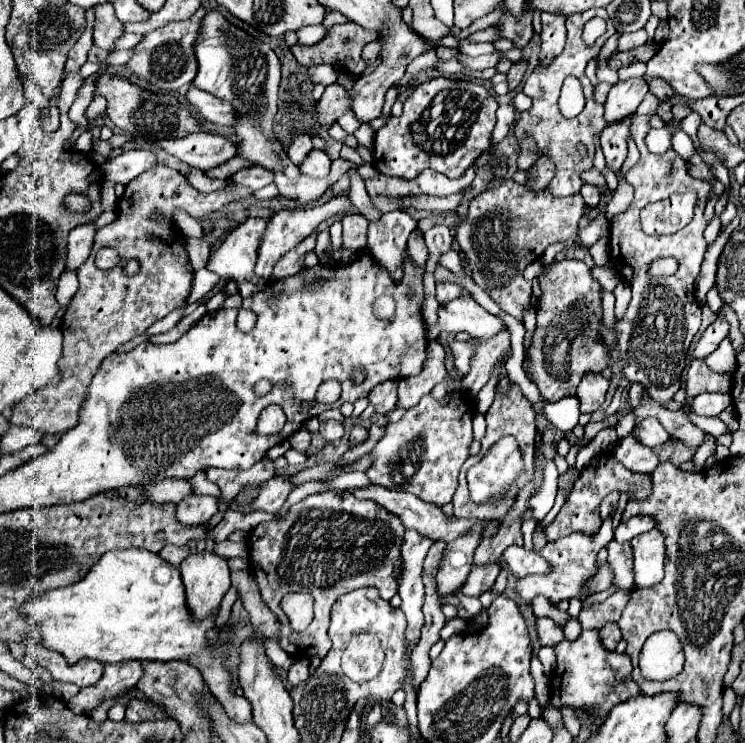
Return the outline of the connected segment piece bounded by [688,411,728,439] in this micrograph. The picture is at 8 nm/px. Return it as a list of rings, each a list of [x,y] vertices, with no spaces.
[[[691,411],[688,413],[688,418],[694,425],[697,425],[697,427],[711,434],[716,439],[728,432],[727,426],[719,417],[702,417]]]

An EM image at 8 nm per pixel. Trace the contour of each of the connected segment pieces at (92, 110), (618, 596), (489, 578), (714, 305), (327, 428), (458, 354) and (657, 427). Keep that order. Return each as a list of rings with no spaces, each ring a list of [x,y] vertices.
[[[94,95],[92,103],[90,103],[88,111],[86,111],[86,117],[88,119],[96,119],[96,117],[104,117],[104,113],[106,113],[106,101],[102,97]]]
[[[616,591],[604,603],[582,609],[578,615],[582,629],[602,629],[606,623],[616,623],[620,619],[620,613],[624,611],[624,605],[628,603],[628,597],[630,591]]]
[[[500,563],[472,565],[472,571],[468,575],[468,581],[462,587],[462,593],[466,597],[480,597],[484,591],[488,591],[494,585],[498,573],[500,573]]]
[[[712,287],[712,289],[710,289],[710,291],[707,293],[706,304],[710,307],[713,313],[715,313],[716,315],[720,314],[723,303],[716,287]]]
[[[326,421],[326,423],[320,423],[320,435],[326,439],[326,441],[336,441],[340,439],[344,433],[344,427],[336,421]]]
[[[450,341],[448,343],[450,351],[454,353],[454,365],[458,367],[458,371],[468,373],[470,371],[470,357],[474,353],[474,341],[462,343],[462,341]]]
[[[646,417],[644,421],[640,421],[632,435],[642,443],[642,445],[648,445],[648,447],[658,447],[662,445],[666,439],[668,439],[668,433],[666,429],[660,425],[660,421],[656,421],[656,417]]]

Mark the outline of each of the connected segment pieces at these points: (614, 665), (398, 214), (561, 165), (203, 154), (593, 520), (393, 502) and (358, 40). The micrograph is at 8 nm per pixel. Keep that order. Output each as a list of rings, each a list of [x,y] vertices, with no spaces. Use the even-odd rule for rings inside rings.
[[[582,631],[578,641],[562,641],[554,647],[554,653],[558,659],[558,667],[550,675],[550,703],[556,709],[592,709],[592,713],[600,713],[600,717],[606,717],[614,705],[620,705],[630,697],[642,693],[640,687],[630,679],[630,657],[606,651],[600,645],[598,631]]]
[[[390,211],[380,217],[380,221],[368,227],[370,255],[390,273],[396,285],[404,277],[404,251],[408,235],[416,229],[416,221],[404,211]]]
[[[588,9],[588,11],[582,11],[582,13],[576,13],[576,15],[570,15],[568,19],[566,19],[566,29],[568,29],[568,43],[566,43],[566,49],[564,49],[564,53],[562,55],[558,55],[548,67],[536,67],[536,71],[526,79],[526,83],[524,83],[524,93],[532,99],[532,119],[530,119],[530,111],[524,111],[524,113],[528,113],[528,115],[524,115],[524,113],[520,113],[520,119],[516,121],[516,125],[514,125],[514,129],[516,129],[516,137],[518,137],[518,141],[522,139],[522,135],[524,133],[532,133],[532,137],[536,139],[536,143],[538,143],[538,149],[540,149],[540,155],[548,155],[550,159],[554,159],[554,163],[556,163],[556,175],[554,175],[554,179],[550,181],[550,185],[548,185],[548,189],[550,189],[550,193],[552,195],[572,195],[572,193],[578,193],[580,191],[580,187],[582,187],[582,181],[580,181],[580,173],[582,171],[586,171],[586,169],[592,169],[592,159],[594,159],[594,143],[592,143],[592,137],[594,137],[594,133],[600,133],[604,127],[606,127],[606,123],[604,123],[604,117],[602,117],[602,113],[604,113],[604,105],[600,105],[600,103],[596,103],[594,101],[594,87],[592,87],[592,83],[588,81],[588,77],[585,75],[586,65],[588,65],[588,61],[591,59],[596,59],[599,62],[599,55],[602,47],[604,47],[604,43],[606,43],[606,39],[610,37],[610,35],[614,35],[614,25],[612,25],[612,21],[610,21],[610,17],[608,17],[608,13],[606,13],[606,9]],[[592,17],[602,17],[606,23],[608,23],[608,31],[600,37],[600,41],[594,45],[594,47],[586,47],[584,45],[584,41],[582,41],[582,29],[584,29],[584,25],[586,25],[586,21],[590,21]],[[568,75],[574,75],[574,77],[578,77],[580,81],[582,81],[582,85],[584,85],[584,91],[588,91],[590,95],[592,95],[592,101],[588,103],[588,99],[586,99],[586,107],[584,107],[584,111],[578,115],[578,117],[574,117],[576,121],[566,121],[566,117],[560,113],[560,109],[558,109],[558,95],[560,95],[560,87],[562,87],[562,83],[564,83],[564,79],[568,77]],[[578,145],[586,145],[586,149],[588,149],[588,155],[586,157],[582,157],[580,153],[578,153]]]
[[[192,133],[176,141],[156,141],[166,153],[184,161],[190,167],[208,171],[236,155],[236,147],[218,135],[210,133]]]
[[[612,453],[598,455],[598,457],[592,459],[592,463],[584,469],[582,477],[574,483],[572,493],[568,495],[566,503],[562,505],[562,509],[558,511],[558,515],[554,517],[554,521],[544,529],[546,539],[548,539],[548,541],[556,541],[556,539],[566,537],[566,535],[576,533],[576,531],[588,533],[588,535],[596,535],[598,529],[600,529],[600,525],[602,525],[600,501],[602,501],[608,493],[612,493],[612,491],[618,491],[618,493],[632,491],[634,499],[644,499],[646,493],[652,491],[652,483],[650,483],[650,477],[648,477],[648,475],[640,475],[640,473],[632,473],[632,471],[624,469],[624,465],[620,465]]]
[[[368,485],[368,487],[354,487],[350,489],[350,493],[356,497],[356,499],[368,499],[368,501],[376,501],[382,509],[388,509],[388,513],[400,517],[400,521],[404,521],[404,527],[406,529],[416,529],[424,535],[428,535],[432,541],[454,541],[456,537],[460,537],[462,533],[466,533],[476,521],[472,519],[456,519],[456,517],[446,517],[442,513],[440,507],[436,505],[428,505],[420,499],[416,499],[412,493],[398,493],[398,491],[390,491],[390,489],[384,489],[380,485]]]
[[[344,23],[330,29],[330,35],[320,41],[318,45],[296,45],[292,47],[294,57],[304,65],[340,65],[346,69],[346,73],[352,73],[354,77],[360,77],[366,69],[360,53],[362,47],[370,41],[378,41],[380,35],[376,31],[368,31],[356,23]]]

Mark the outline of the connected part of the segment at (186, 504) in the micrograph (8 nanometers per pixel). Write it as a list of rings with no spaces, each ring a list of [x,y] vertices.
[[[190,495],[176,505],[176,519],[186,527],[206,525],[214,517],[216,511],[218,511],[218,499]]]

